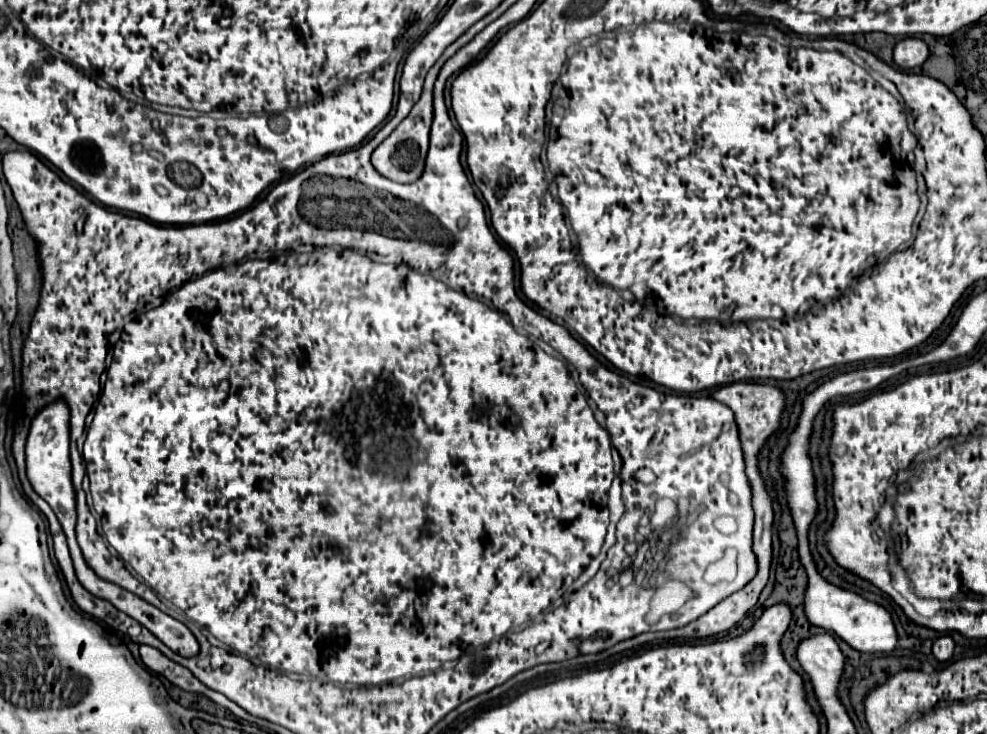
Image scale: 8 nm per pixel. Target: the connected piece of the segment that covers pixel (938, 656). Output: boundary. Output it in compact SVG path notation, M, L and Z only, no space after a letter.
M949 636L937 638L935 644L933 644L933 656L935 656L935 660L937 662L947 662L953 656L953 648L955 648L955 644L953 644L953 640Z

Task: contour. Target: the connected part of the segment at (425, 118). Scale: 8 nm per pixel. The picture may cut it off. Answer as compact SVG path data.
M421 94L421 100L413 106L409 116L393 130L389 138L385 138L377 150L373 152L373 166L387 178L401 182L401 184L411 184L423 174L425 166L425 156L429 148L429 128L433 122L433 94Z

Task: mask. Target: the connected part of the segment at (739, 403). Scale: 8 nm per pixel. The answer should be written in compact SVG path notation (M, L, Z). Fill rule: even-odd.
M738 381L735 384L723 386L719 390L713 390L711 398L723 402L725 406L729 406L733 410L735 422L739 426L741 450L745 454L745 468L747 468L747 464L753 464L755 466L755 478L759 480L759 486L763 486L763 478L759 476L759 470L757 470L757 454L759 454L759 450L763 446L763 440L779 428L779 414L783 412L783 404L785 404L783 392L770 384L755 381Z

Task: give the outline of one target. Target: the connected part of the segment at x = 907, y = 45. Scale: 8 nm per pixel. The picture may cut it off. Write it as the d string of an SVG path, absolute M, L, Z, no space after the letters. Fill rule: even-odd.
M905 38L893 50L893 62L905 70L921 66L927 60L927 56L929 56L927 44L919 38Z

